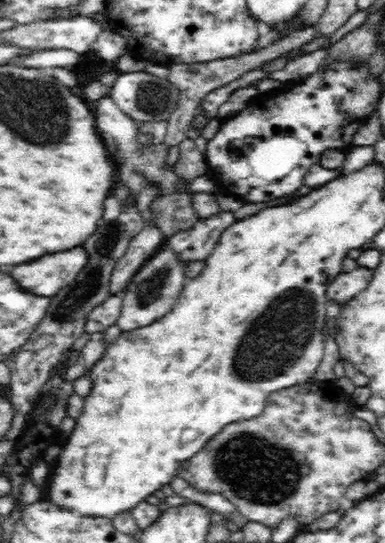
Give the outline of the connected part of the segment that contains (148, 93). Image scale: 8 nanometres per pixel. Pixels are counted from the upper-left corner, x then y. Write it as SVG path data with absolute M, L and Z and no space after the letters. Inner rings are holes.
M144 70L122 72L115 80L109 96L120 108L120 111L139 124L142 122L168 122L172 113L181 104L180 85L176 85L168 78L160 78Z

